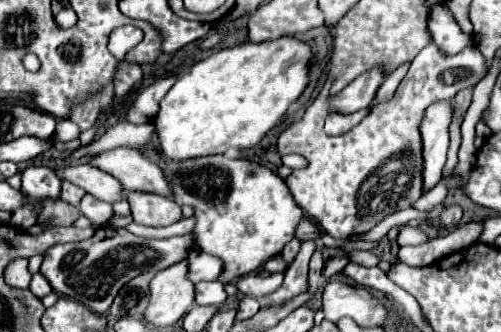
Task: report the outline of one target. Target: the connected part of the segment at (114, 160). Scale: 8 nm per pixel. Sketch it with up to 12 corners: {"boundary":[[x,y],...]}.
{"boundary":[[113,148],[89,164],[113,174],[125,192],[171,196],[157,164],[139,150]]}

